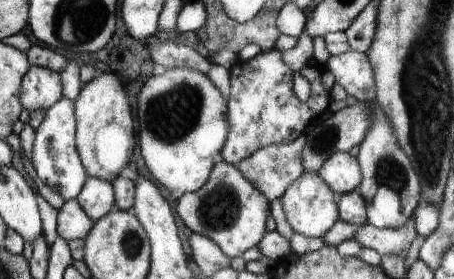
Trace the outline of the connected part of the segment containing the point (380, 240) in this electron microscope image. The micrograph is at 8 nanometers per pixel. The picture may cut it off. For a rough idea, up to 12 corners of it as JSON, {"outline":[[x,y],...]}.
{"outline":[[411,217],[399,229],[363,223],[349,237],[361,247],[403,259],[417,227]]}

